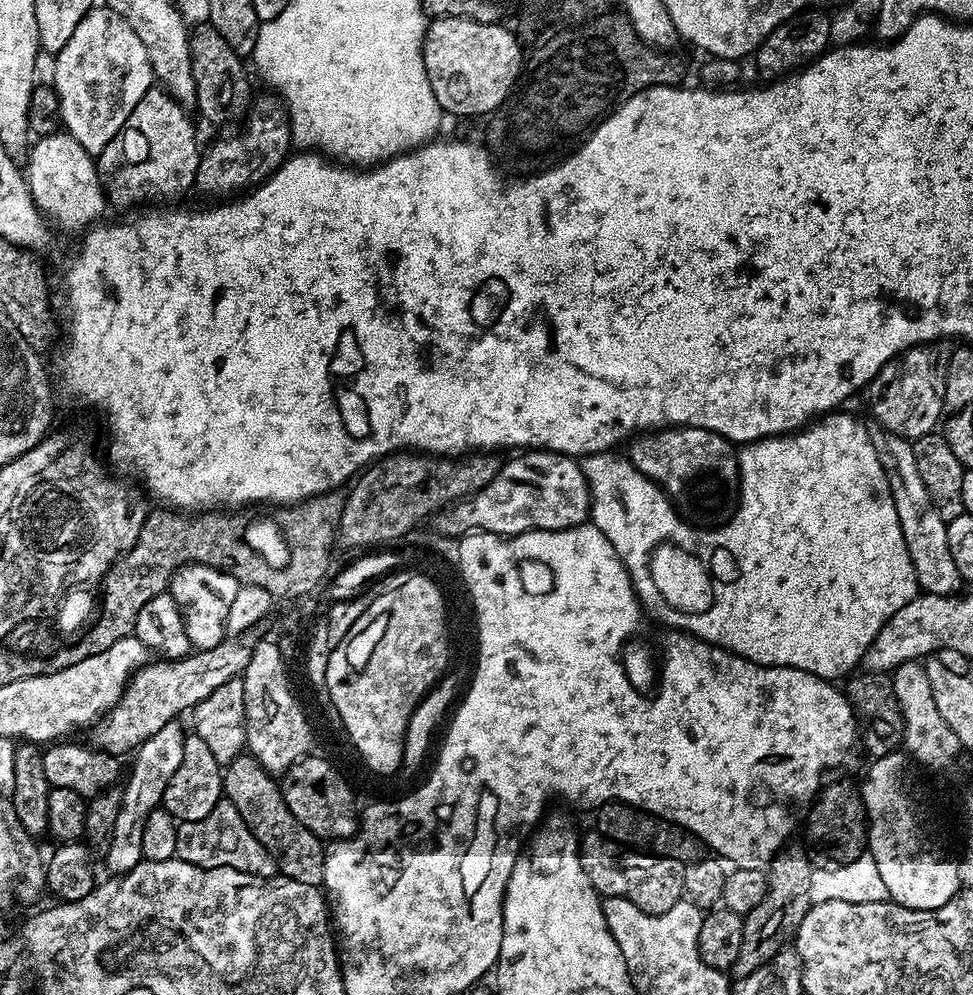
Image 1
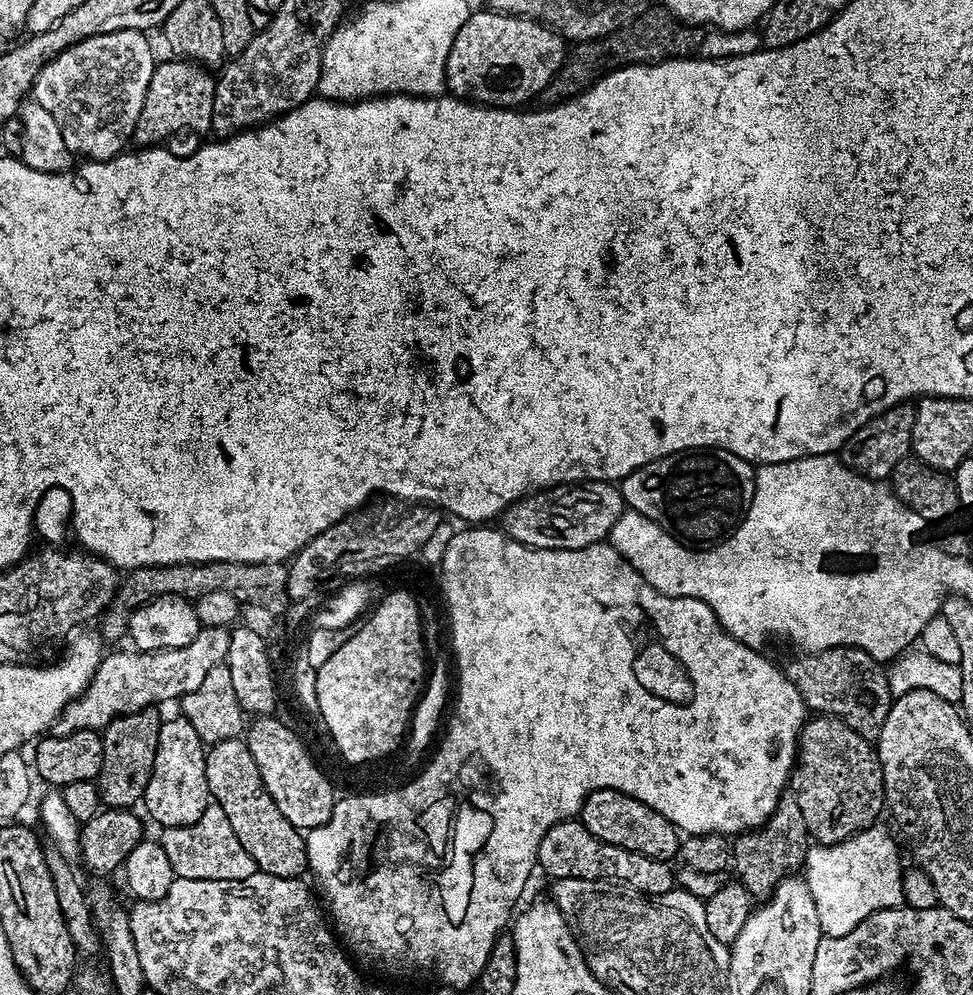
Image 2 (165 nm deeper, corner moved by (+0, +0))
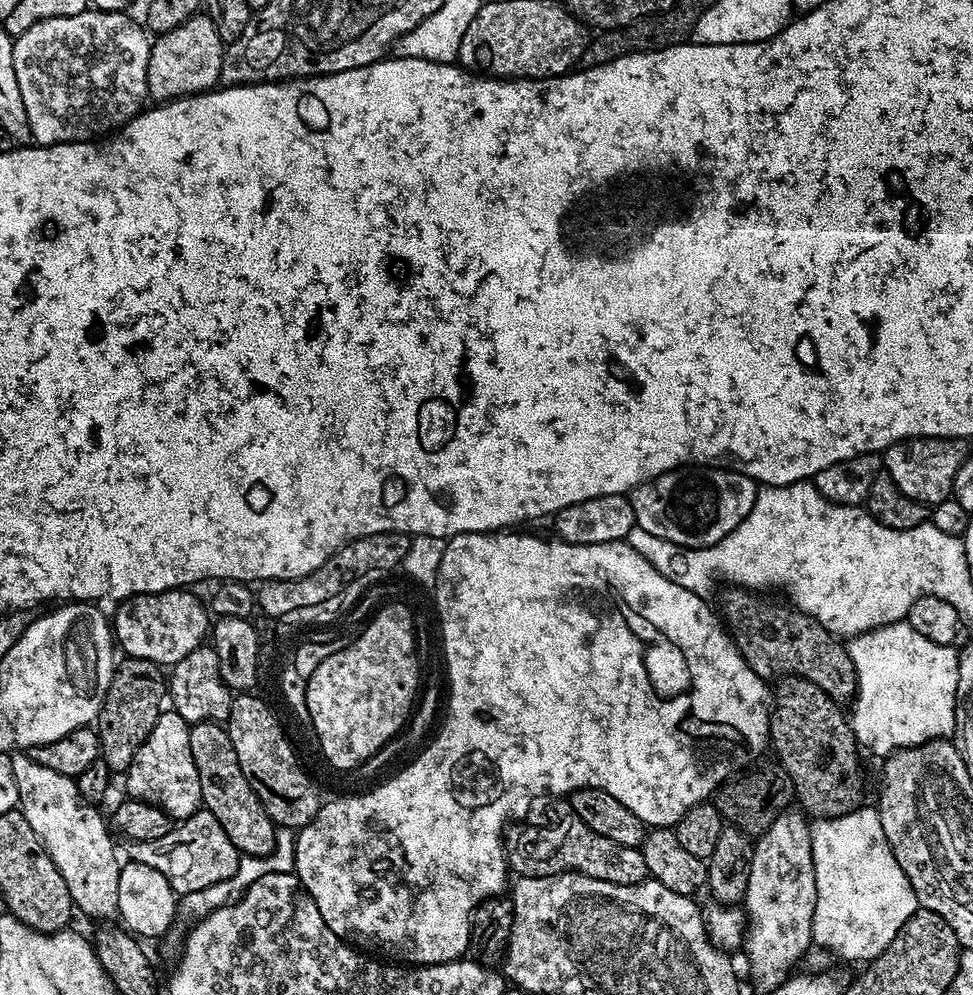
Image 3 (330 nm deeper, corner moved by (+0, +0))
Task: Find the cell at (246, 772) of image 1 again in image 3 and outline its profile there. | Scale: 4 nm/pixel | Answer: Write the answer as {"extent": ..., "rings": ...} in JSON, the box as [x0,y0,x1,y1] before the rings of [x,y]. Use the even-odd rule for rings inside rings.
{"extent":[190,722,277,857],"rings":[[[216,722],[191,725],[190,754],[196,767],[195,779],[198,781],[198,796],[203,807],[218,818],[222,830],[234,842],[234,846],[245,857],[268,856],[276,848],[277,825],[272,823],[264,803],[254,794],[248,779],[236,765],[234,746],[228,737],[227,727]]]}

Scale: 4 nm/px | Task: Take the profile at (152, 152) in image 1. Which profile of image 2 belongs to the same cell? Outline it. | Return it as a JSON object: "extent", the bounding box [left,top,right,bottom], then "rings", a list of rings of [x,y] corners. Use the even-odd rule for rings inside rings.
{"extent":[131,58,216,146],"rings":[[[179,58],[157,63],[146,90],[142,112],[131,139],[140,146],[160,146],[167,136],[189,128],[192,132],[208,132],[212,127],[212,103],[216,82],[209,69]]]}

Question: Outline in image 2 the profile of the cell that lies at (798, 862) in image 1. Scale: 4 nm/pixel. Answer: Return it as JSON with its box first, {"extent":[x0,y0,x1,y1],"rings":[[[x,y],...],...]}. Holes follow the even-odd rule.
{"extent":[731,790,809,898],"rings":[[[786,790],[763,828],[743,832],[733,839],[731,850],[732,868],[737,874],[735,877],[753,897],[767,898],[785,877],[803,867],[809,847],[808,827],[799,809],[797,796],[791,790]]]}

